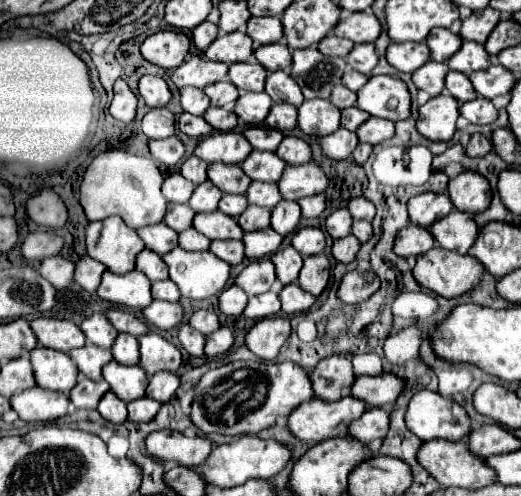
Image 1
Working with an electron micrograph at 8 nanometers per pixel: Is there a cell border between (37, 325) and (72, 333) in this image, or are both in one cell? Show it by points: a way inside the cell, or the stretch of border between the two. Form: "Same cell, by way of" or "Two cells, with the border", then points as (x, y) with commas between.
Same cell, by way of (48, 329)

